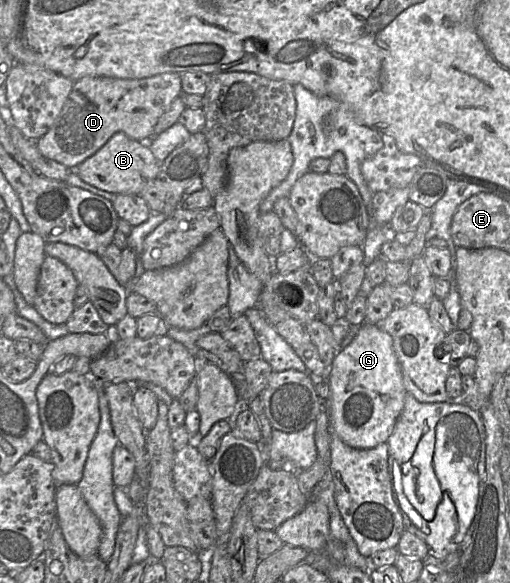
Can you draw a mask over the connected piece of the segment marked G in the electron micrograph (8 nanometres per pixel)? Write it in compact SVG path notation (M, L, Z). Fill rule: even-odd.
M365 322L352 342L339 351L329 373L329 421L334 433L355 449L386 443L394 430L407 391L392 337L378 325Z

